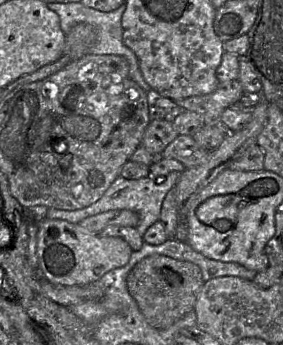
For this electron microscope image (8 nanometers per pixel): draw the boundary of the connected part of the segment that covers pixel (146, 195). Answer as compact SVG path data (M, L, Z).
M171 172L166 177L159 176L156 179L151 179L149 176L141 179L126 179L119 176L105 194L94 204L73 211L49 208L46 213L46 219L65 220L79 224L83 219L99 213L126 209L138 214L139 223L136 228L139 234L143 236L151 225L160 220L163 201L168 192L177 184L180 176L180 172Z

